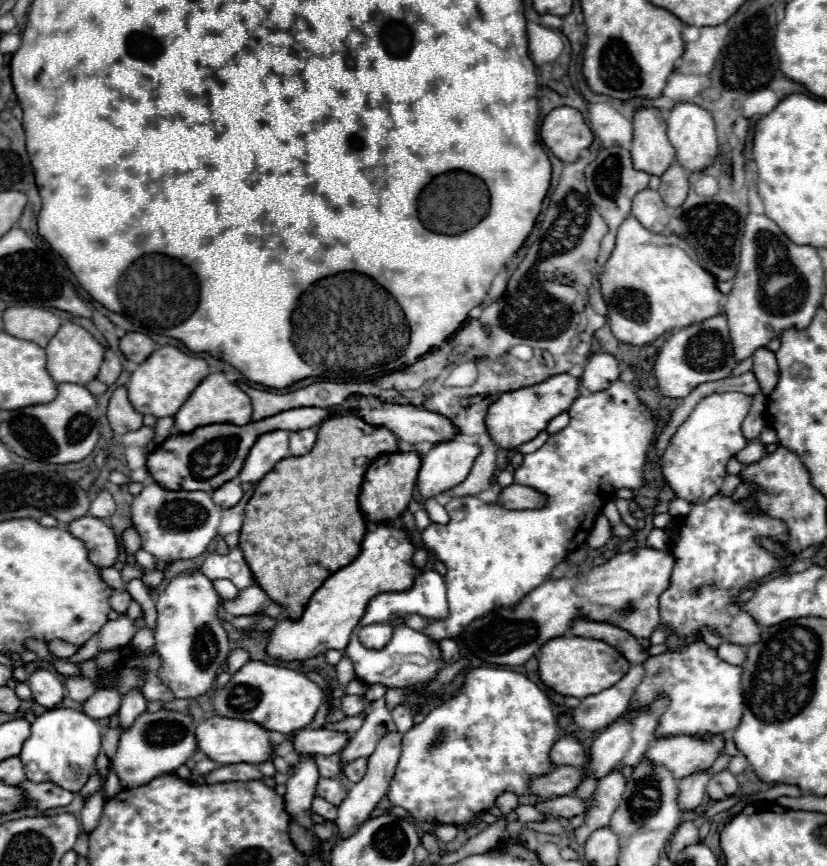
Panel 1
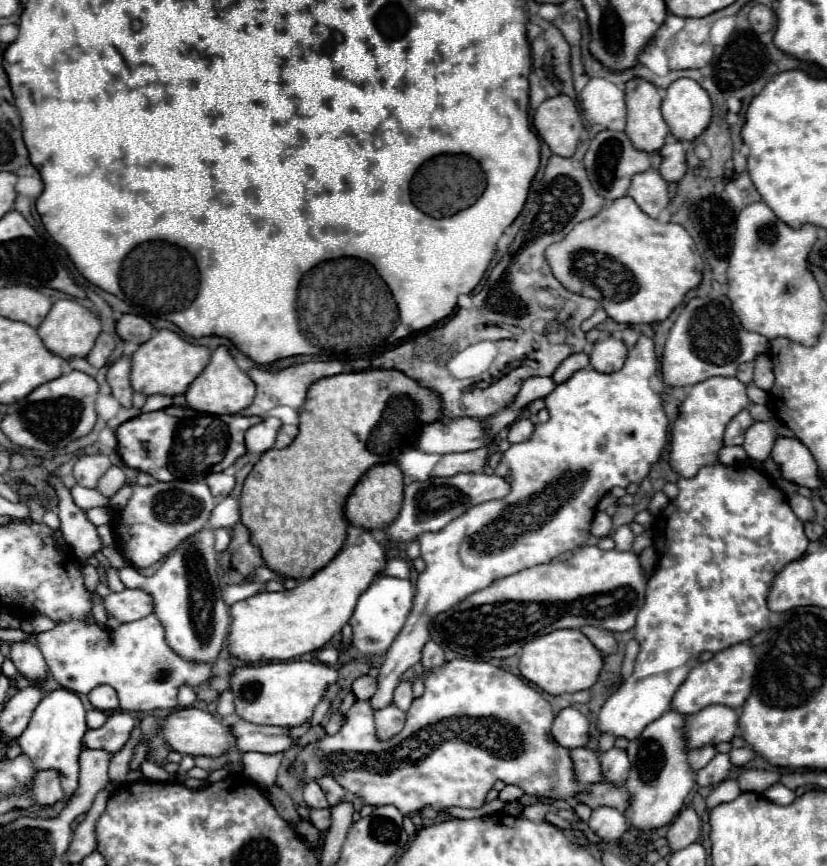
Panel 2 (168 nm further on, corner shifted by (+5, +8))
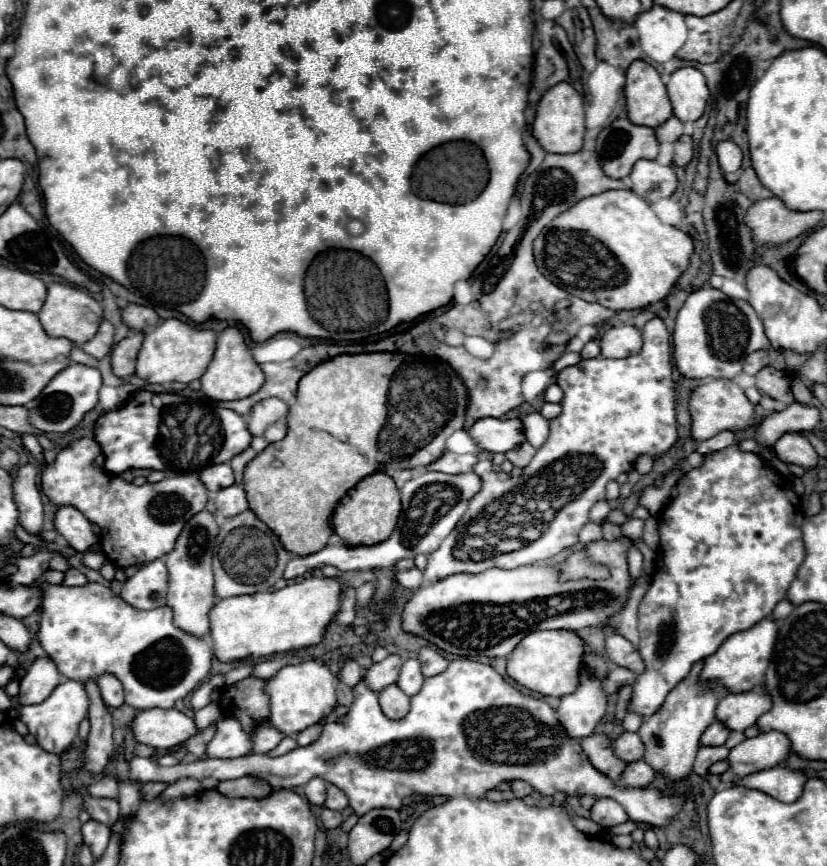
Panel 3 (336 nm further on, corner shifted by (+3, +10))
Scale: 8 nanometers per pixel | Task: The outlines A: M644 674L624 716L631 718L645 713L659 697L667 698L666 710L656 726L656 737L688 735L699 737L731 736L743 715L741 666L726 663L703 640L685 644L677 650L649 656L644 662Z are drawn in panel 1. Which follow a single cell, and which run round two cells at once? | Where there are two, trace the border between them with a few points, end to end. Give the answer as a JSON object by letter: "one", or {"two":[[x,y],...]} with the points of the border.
{"A":"one"}

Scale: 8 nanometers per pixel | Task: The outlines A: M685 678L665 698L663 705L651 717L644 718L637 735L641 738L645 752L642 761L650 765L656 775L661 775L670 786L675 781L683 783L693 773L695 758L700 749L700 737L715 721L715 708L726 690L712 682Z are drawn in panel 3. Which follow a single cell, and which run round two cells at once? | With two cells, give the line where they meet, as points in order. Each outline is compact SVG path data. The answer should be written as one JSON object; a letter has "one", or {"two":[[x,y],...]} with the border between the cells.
{"A":"one"}

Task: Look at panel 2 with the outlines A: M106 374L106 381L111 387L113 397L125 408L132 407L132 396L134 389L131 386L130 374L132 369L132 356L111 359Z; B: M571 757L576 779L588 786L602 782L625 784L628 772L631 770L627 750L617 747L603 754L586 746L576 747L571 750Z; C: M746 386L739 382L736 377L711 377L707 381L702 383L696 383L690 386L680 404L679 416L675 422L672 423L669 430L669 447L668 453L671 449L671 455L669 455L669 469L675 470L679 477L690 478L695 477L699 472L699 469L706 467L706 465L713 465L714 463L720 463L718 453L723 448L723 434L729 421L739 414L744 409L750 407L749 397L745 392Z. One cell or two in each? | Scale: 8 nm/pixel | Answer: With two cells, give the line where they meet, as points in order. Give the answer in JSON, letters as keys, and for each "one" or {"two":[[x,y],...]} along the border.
{"A":"one","B":{"two":[[600,754],[599,766],[604,781]]},"C":"one"}

